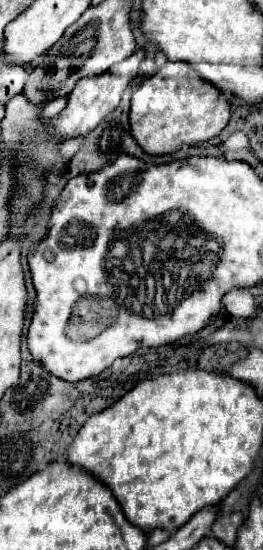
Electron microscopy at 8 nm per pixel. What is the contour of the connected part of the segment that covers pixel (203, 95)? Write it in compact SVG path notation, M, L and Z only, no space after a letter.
M168 62L156 74L146 78L132 94L130 134L150 156L166 156L180 146L206 142L222 132L230 120L230 100L204 82L188 64Z

